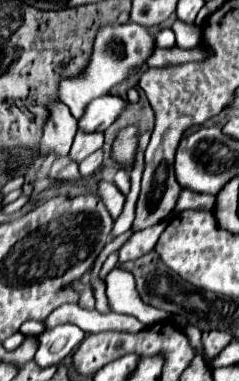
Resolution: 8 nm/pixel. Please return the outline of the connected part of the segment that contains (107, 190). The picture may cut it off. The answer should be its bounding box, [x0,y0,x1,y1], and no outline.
[97,181,125,219]

